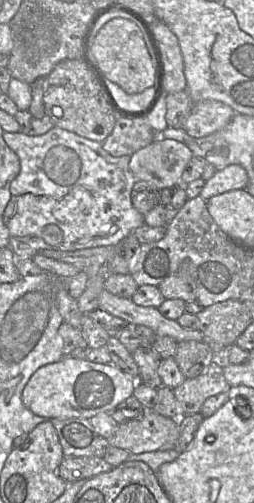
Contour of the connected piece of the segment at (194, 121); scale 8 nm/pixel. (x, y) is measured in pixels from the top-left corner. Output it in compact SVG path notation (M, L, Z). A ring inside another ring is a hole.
M203 100L193 104L183 130L201 138L223 129L236 113L230 106L216 100Z

